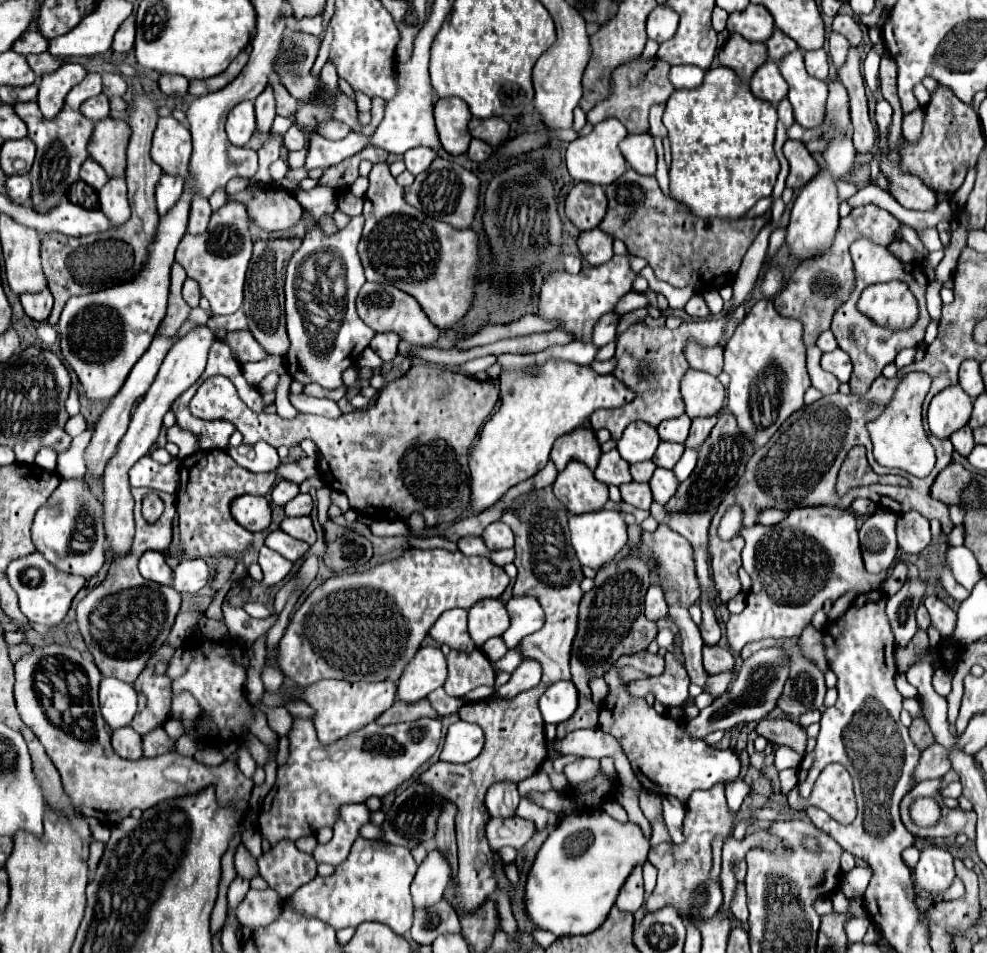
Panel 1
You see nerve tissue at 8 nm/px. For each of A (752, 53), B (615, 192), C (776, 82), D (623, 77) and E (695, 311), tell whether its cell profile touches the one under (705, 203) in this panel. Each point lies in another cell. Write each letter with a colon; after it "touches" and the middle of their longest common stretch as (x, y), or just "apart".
A: touches (735, 73)
B: touches (702, 217)
C: touches (760, 98)
D: touches (669, 96)
E: apart

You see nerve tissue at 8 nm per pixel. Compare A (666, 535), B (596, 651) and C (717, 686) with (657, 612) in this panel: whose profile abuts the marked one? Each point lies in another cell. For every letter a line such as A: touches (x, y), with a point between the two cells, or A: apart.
A: touches (660, 586)
B: touches (643, 606)
C: apart

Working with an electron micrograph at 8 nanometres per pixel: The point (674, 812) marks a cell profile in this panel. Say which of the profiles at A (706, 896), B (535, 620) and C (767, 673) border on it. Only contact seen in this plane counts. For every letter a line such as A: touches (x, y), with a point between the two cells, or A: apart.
A: touches (681, 828)
B: apart
C: apart

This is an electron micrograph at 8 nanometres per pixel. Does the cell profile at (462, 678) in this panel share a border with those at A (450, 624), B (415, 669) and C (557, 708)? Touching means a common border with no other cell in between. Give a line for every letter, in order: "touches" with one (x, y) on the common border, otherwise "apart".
A: touches (464, 651)
B: touches (447, 671)
C: apart

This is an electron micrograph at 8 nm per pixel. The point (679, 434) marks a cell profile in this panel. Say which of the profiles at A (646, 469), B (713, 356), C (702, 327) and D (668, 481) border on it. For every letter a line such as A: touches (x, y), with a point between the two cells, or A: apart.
A: apart
B: apart
C: touches (670, 418)
D: apart

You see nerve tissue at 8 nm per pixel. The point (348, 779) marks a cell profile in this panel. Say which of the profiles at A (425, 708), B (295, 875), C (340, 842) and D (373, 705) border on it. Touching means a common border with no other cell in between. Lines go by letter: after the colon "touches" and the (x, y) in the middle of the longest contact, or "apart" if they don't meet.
A: touches (407, 721)
B: touches (283, 840)
C: touches (343, 806)
D: touches (341, 738)

